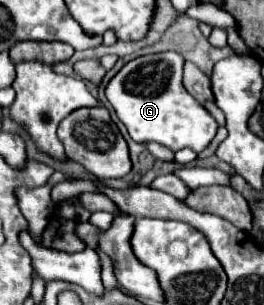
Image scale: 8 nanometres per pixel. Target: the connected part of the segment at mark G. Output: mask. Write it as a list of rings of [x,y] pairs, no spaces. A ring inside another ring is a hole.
[[[159,52],[139,56],[127,62],[115,78],[109,82],[105,94],[117,112],[119,120],[127,126],[129,136],[135,142],[159,142],[169,146],[173,152],[181,148],[193,148],[201,152],[213,140],[217,132],[217,122],[213,116],[185,92],[181,84],[183,58],[177,52]]]

